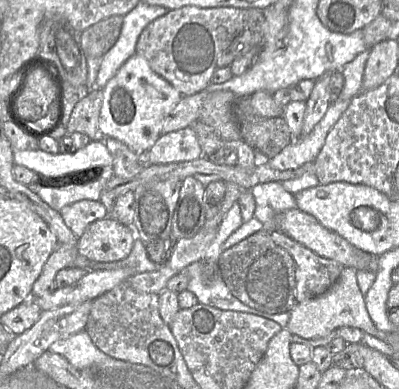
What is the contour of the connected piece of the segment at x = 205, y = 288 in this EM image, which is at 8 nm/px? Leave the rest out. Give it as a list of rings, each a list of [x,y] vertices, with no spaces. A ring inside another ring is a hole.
[[[204,261],[195,262],[195,263],[192,263],[191,265],[189,265],[183,272],[181,272],[181,273],[185,273],[188,276],[189,282],[188,282],[187,290],[192,292],[197,297],[199,303],[208,305],[211,307],[215,307],[215,308],[218,308],[221,310],[238,311],[238,312],[244,312],[244,313],[249,313],[249,314],[253,314],[253,315],[258,315],[260,317],[264,317],[266,319],[275,321],[276,323],[278,323],[280,325],[281,329],[286,328],[287,323],[289,321],[290,312],[285,312],[285,313],[281,313],[281,314],[270,314],[270,313],[266,313],[266,312],[263,312],[260,310],[253,309],[253,308],[243,304],[242,302],[240,302],[237,298],[235,298],[231,294],[231,292],[227,288],[227,286],[225,285],[225,283],[220,275],[218,263],[217,263],[217,273],[215,274],[215,278],[214,278],[213,282],[211,284],[203,284],[203,282],[202,282],[203,265],[204,265]]]

